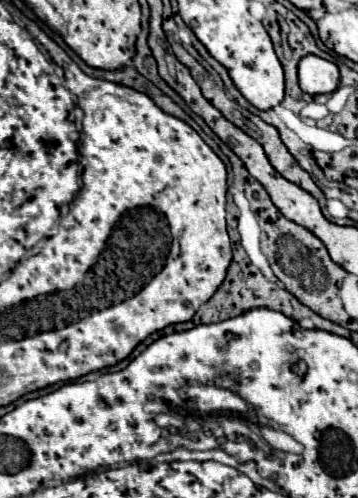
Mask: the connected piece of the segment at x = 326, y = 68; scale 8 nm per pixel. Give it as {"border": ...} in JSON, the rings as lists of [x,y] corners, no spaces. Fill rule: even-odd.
{"border":[[[304,56],[298,64],[300,88],[306,94],[330,94],[340,86],[340,70],[334,62],[318,56]]]}

